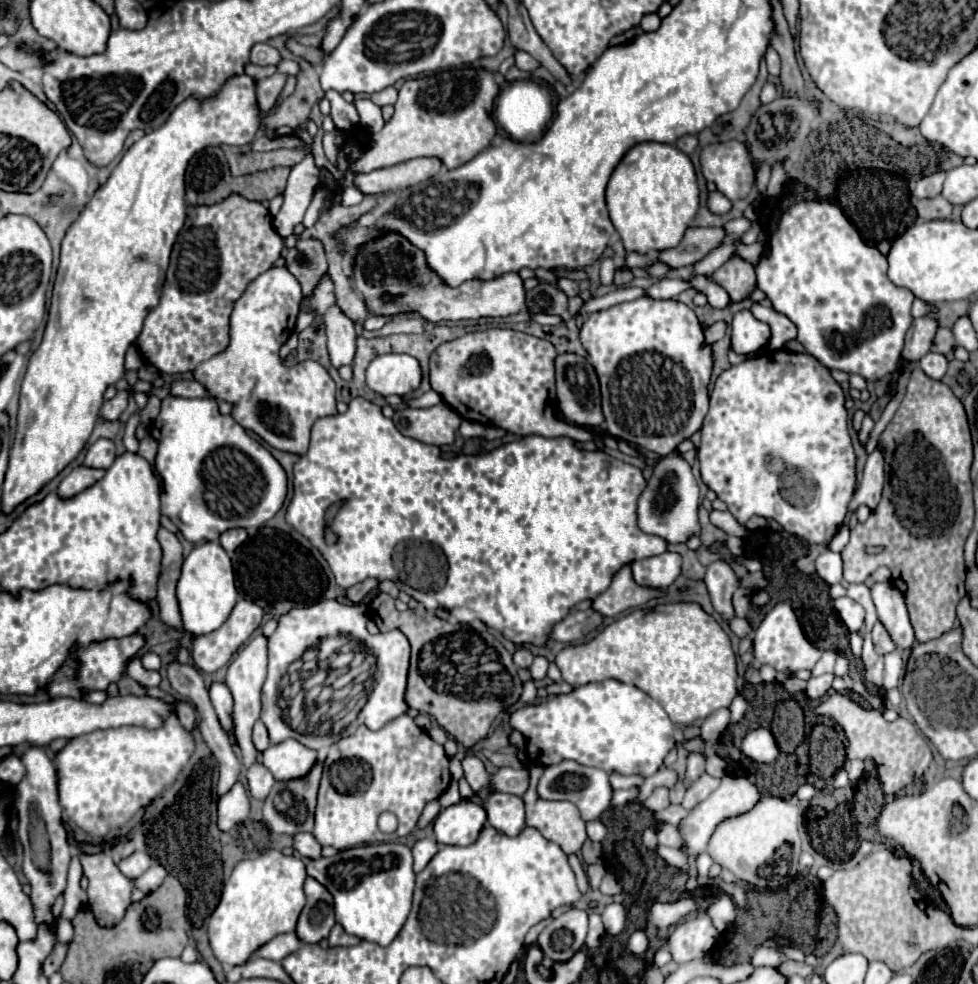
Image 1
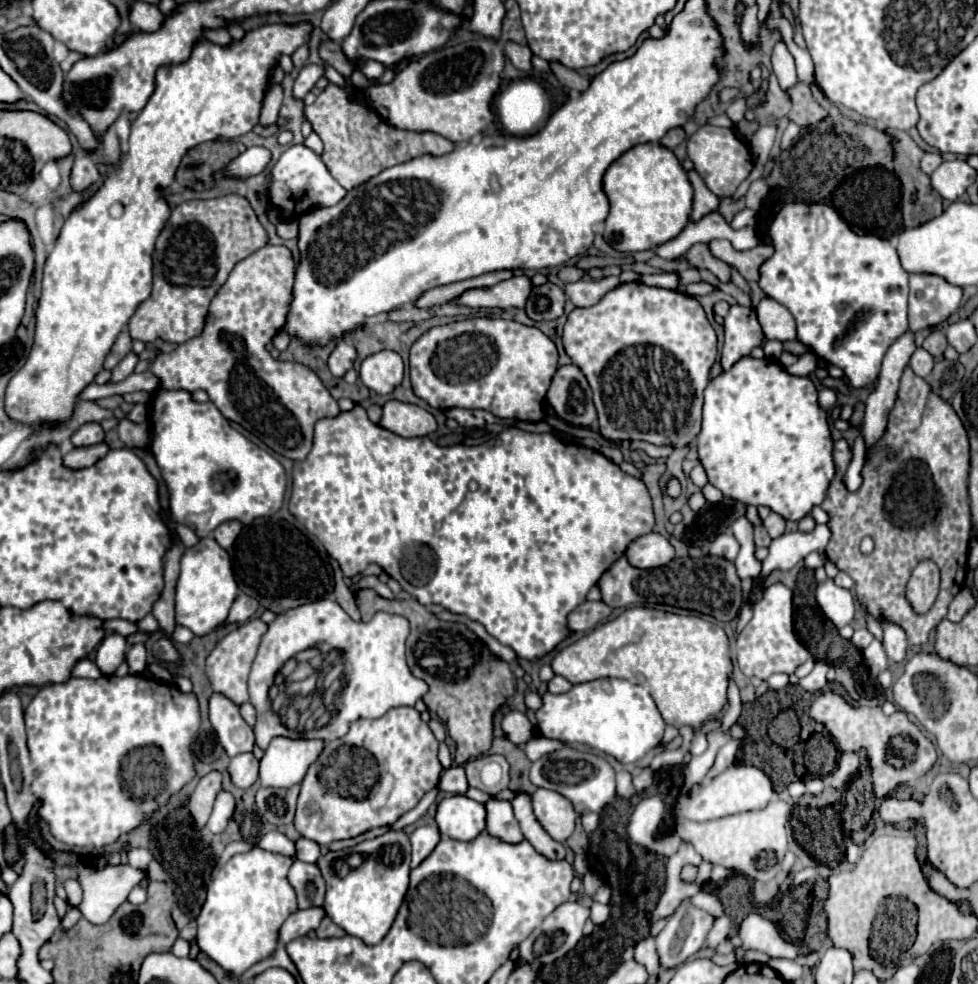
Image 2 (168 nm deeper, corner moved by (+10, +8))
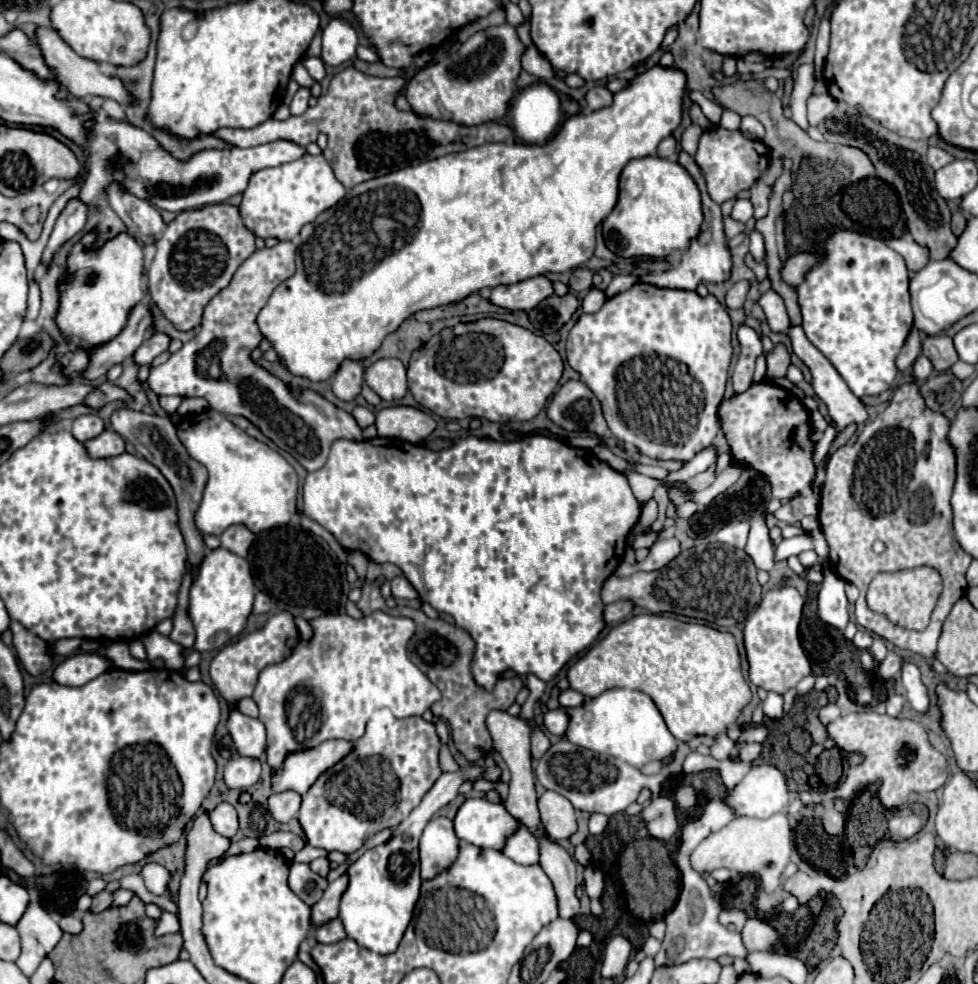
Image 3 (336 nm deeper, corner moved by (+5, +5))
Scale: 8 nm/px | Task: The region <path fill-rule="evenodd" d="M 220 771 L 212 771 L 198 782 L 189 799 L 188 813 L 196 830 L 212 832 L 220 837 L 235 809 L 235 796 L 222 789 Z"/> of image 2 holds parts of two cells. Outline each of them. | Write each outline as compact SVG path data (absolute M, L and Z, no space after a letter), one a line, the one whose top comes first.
M212 771L201 778L198 786L193 790L186 808L196 830L205 830L216 795L222 790L222 779L220 771Z
M221 790L216 795L214 801L214 807L212 807L212 812L206 823L205 830L209 834L216 834L216 837L220 837L223 833L229 821L231 820L235 809L235 796L226 790Z

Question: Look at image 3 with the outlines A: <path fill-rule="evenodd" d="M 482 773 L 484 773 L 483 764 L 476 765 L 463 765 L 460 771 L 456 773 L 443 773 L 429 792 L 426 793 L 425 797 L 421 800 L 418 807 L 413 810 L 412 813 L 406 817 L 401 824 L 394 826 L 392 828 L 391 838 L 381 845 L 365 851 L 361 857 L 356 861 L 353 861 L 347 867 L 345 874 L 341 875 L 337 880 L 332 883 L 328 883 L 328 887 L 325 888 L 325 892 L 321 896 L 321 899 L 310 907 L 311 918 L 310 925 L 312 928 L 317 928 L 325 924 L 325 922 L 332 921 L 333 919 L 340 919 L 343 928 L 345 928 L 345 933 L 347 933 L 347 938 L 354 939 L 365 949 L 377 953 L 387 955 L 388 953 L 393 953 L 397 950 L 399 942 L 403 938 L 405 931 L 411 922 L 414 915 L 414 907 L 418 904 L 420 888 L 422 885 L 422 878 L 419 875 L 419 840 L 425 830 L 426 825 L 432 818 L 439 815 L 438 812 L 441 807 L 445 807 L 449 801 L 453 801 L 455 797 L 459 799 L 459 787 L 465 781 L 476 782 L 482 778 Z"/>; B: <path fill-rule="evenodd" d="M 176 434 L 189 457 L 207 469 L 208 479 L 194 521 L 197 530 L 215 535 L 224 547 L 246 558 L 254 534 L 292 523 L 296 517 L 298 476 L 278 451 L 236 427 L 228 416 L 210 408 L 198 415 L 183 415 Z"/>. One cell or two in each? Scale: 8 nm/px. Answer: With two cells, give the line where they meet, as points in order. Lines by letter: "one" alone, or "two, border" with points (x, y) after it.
A: two, border (345, 873), (347, 881), (339, 898), (338, 917)
B: two, border (254, 533), (244, 524), (239, 523), (231, 524), (218, 537)

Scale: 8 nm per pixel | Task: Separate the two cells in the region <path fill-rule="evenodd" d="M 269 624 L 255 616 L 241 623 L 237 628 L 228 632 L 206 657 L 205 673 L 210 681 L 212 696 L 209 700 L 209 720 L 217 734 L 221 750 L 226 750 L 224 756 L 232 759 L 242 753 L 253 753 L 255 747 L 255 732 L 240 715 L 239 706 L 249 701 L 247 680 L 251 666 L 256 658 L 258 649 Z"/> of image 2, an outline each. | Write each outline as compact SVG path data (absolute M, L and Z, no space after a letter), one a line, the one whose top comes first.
M258 615L241 623L213 646L205 662L206 677L210 681L213 693L222 694L238 707L249 701L247 680L262 638L268 628L269 624L262 621Z
M212 693L209 700L209 717L221 750L226 750L224 756L232 759L238 754L253 753L255 732L253 727L242 719L237 704L222 694Z

